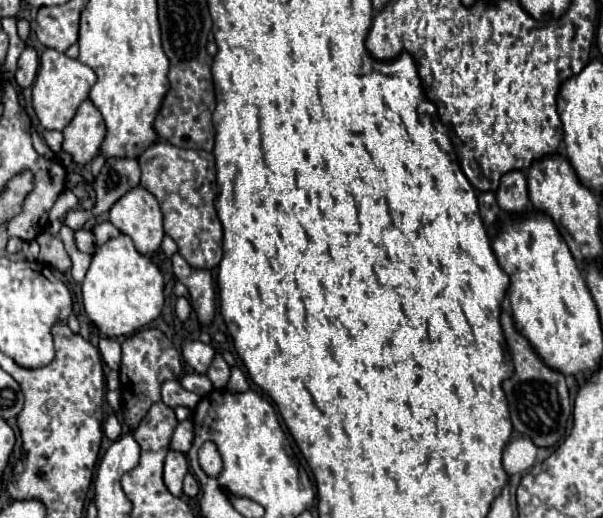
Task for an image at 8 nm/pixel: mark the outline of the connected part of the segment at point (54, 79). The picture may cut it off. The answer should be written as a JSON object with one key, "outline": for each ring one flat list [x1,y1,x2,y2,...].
{"outline":[[44,50,40,56,40,70,32,86,32,106,46,130,64,130,74,118,78,106,88,98,90,88,96,82,96,74,80,60,72,60,58,50]]}

